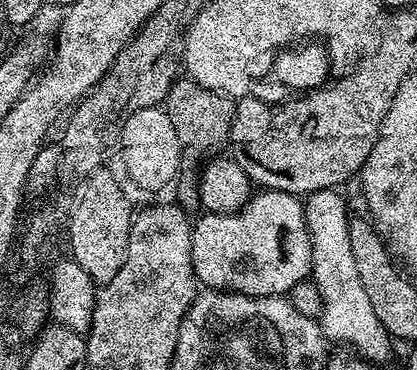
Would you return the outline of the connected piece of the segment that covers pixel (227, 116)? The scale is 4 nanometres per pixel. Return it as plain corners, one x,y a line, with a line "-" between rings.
189,75
179,76
171,85
164,102
169,119
179,135
179,141
187,150
194,153
218,155
229,146
230,124
234,121
235,98
215,89
204,87

